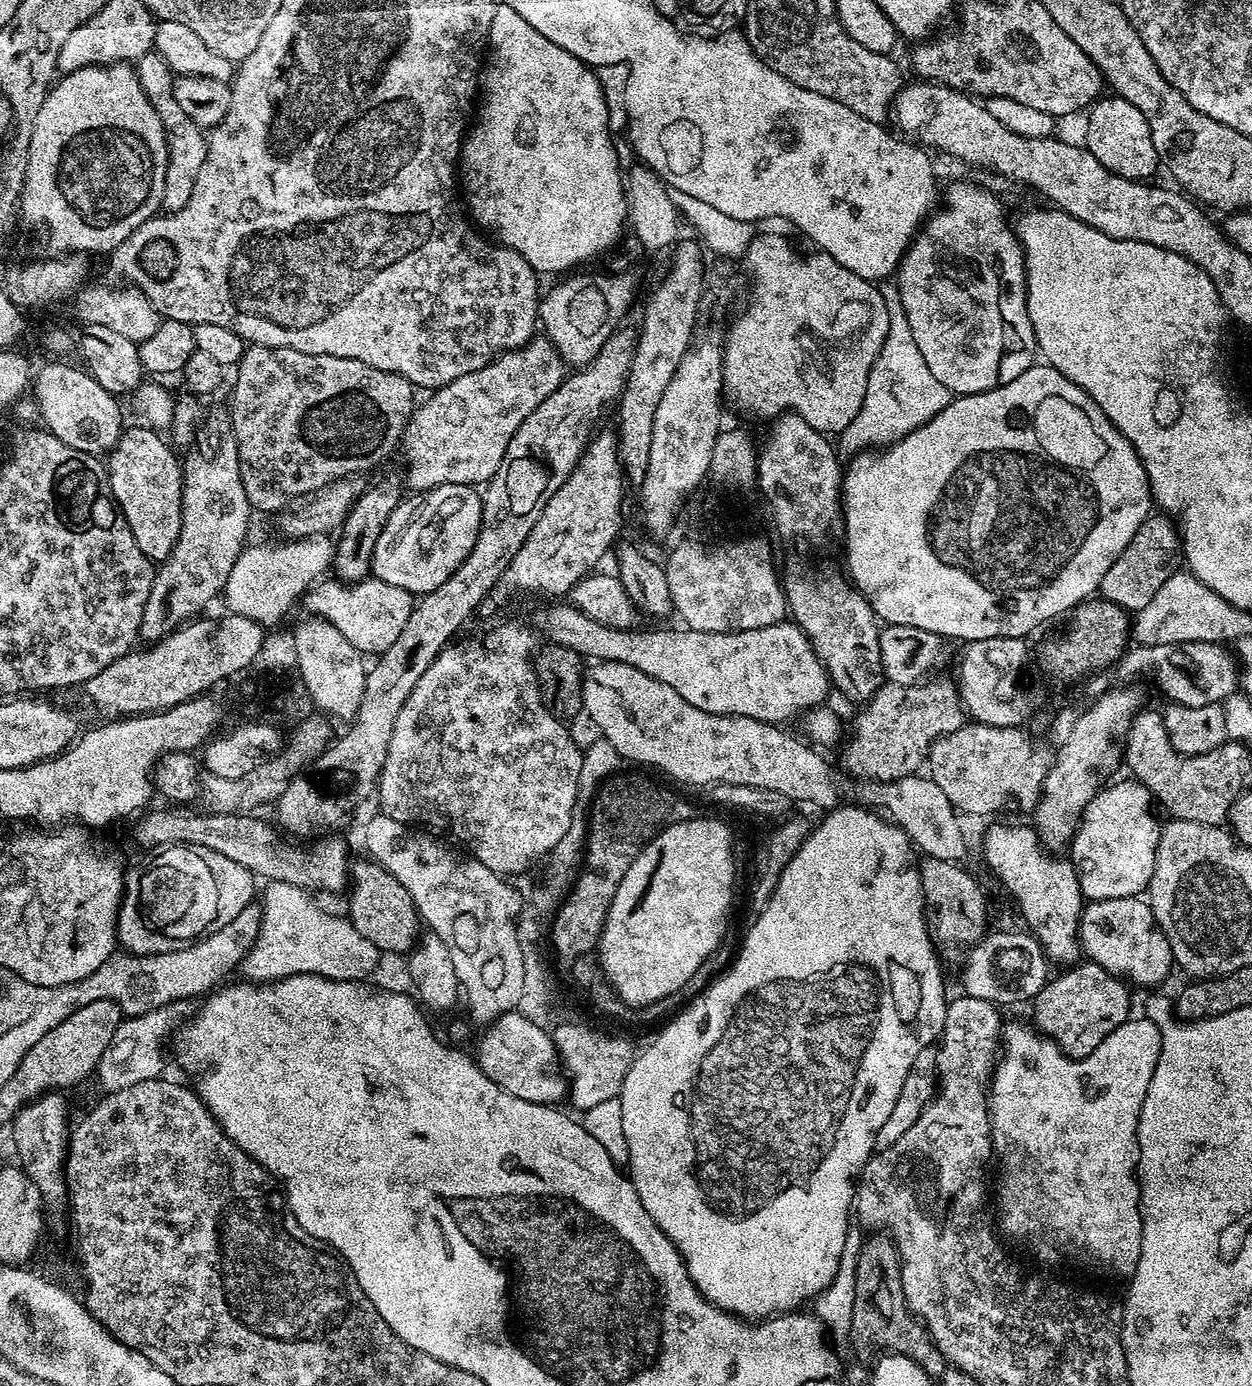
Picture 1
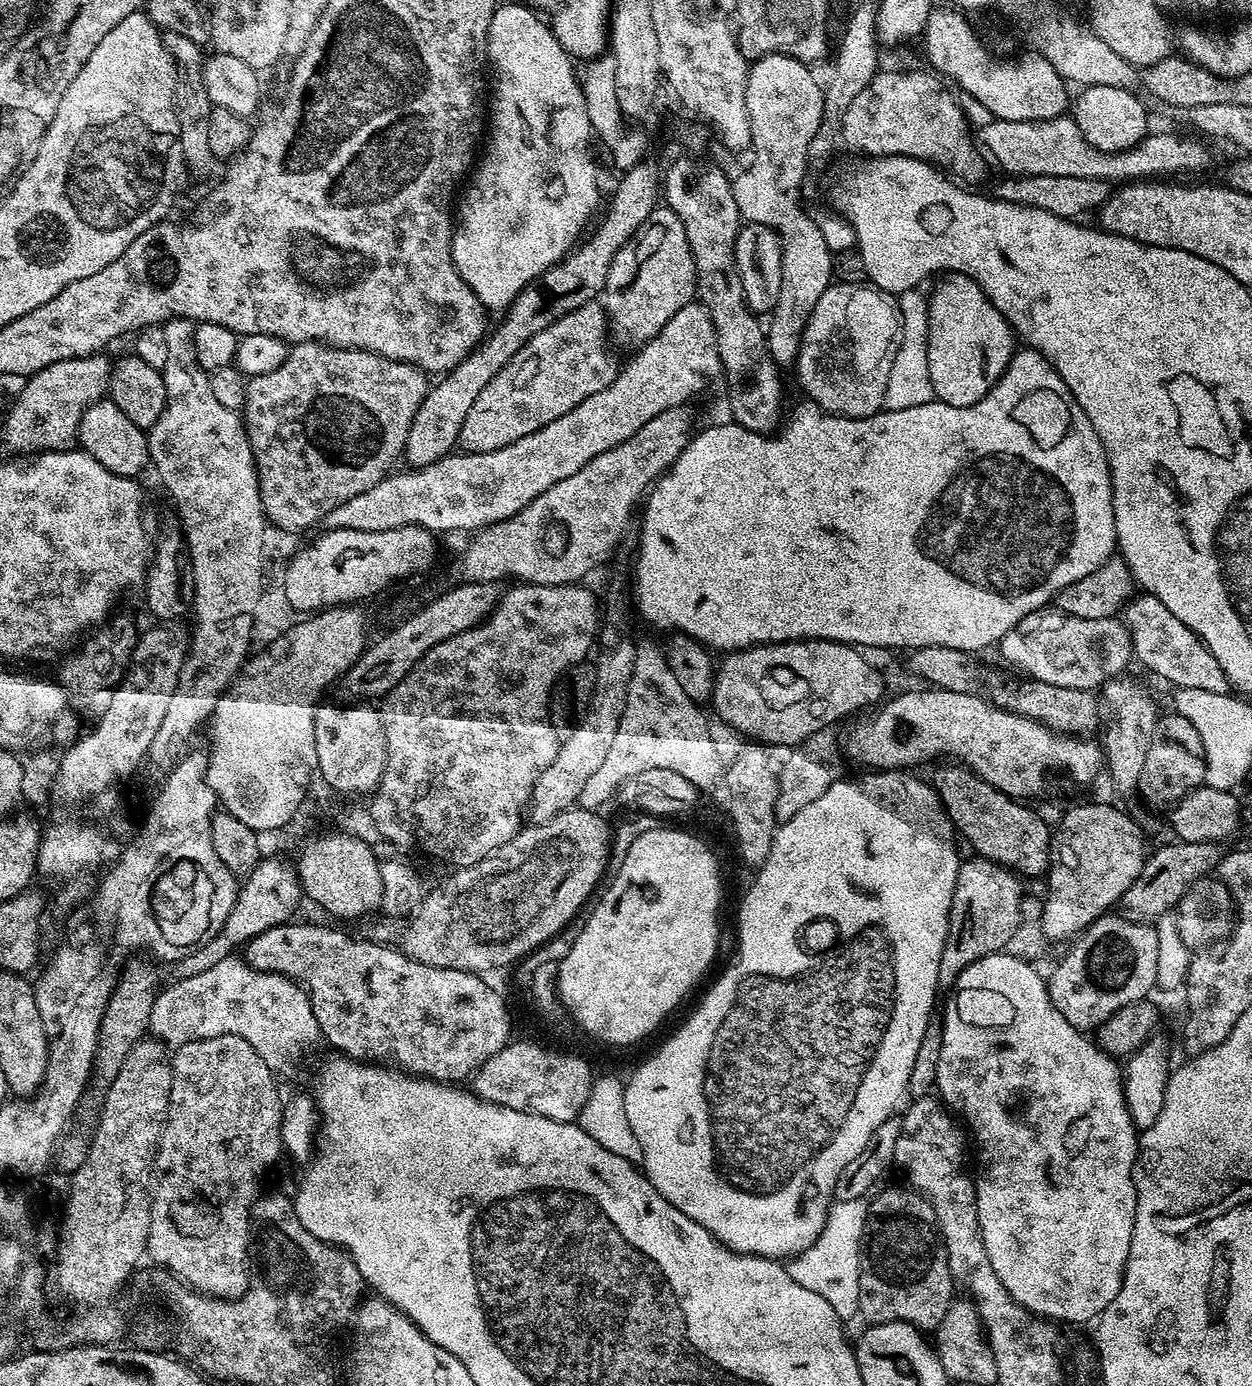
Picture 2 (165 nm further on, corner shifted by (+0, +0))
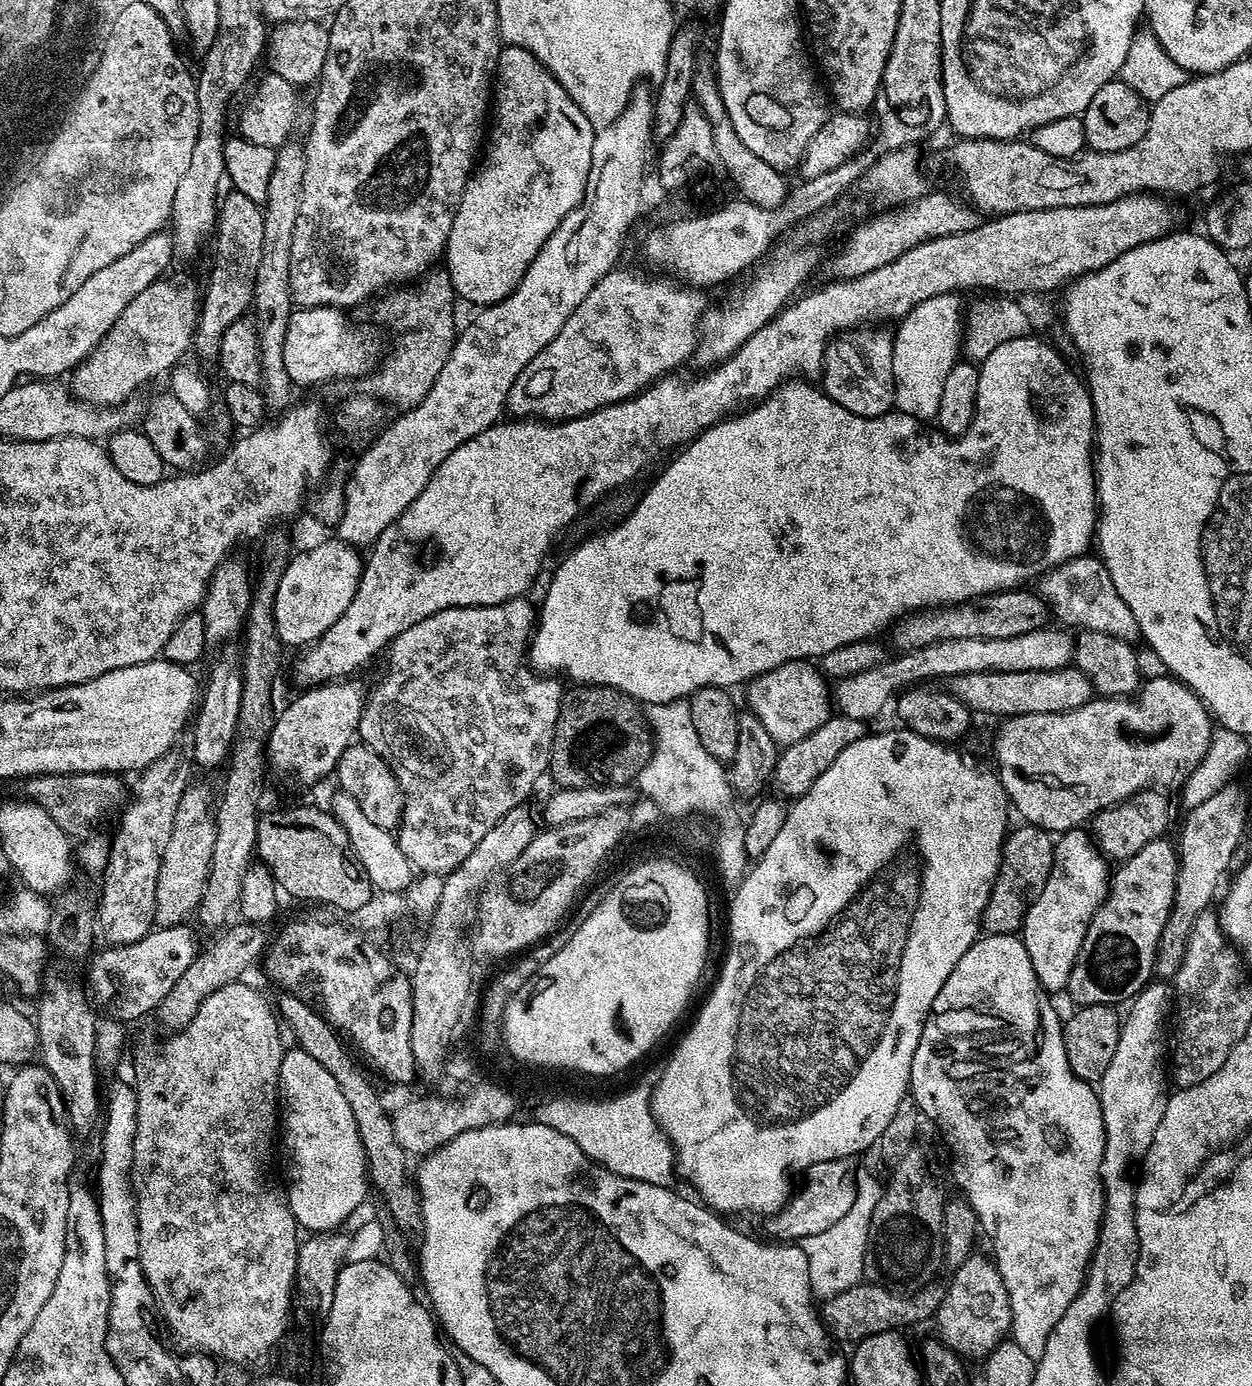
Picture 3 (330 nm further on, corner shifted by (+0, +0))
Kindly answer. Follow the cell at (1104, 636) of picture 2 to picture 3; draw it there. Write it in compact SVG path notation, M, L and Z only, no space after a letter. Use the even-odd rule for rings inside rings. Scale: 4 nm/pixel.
M1045 626L1030 634L1018 634L1012 638L950 638L942 642L932 642L930 646L899 653L894 656L894 660L887 659L862 674L847 676L839 681L834 688L835 707L836 704L840 707L837 708L839 715L872 722L887 704L889 707L890 701L897 693L921 682L940 682L949 676L975 672L1067 668L1073 663L1073 633L1060 626L1052 627Z

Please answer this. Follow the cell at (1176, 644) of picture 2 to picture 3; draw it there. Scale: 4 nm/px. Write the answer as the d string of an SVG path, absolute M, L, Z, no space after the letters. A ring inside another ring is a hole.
M1085 554L1062 562L1039 577L1039 584L1039 595L1048 601L1051 615L1055 619L1057 616L1061 625L1071 626L1076 630L1101 631L1102 634L1129 642L1141 639L1140 627L1134 614L1130 614L1130 606L1122 602L1118 590L1114 590L1114 578L1110 578L1110 570L1106 570L1104 561L1095 555Z

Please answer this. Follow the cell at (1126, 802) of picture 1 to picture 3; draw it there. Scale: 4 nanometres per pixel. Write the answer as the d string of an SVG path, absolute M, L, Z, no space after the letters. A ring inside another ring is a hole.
M1083 827L1059 833L1055 845L1050 878L1046 878L1042 894L1038 894L1030 906L1022 929L1026 954L1030 954L1030 966L1034 966L1040 987L1048 994L1063 993L1067 989L1082 938L1086 938L1092 916L1108 897L1110 887L1109 861Z

